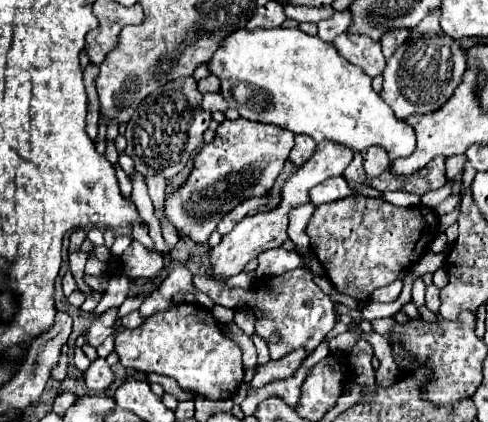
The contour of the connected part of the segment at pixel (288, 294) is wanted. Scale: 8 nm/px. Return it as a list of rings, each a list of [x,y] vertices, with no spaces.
[[[296,268],[274,278],[256,278],[248,288],[228,286],[212,280],[210,276],[194,276],[194,286],[214,304],[232,310],[252,310],[256,316],[256,334],[268,342],[272,360],[280,360],[298,348],[312,354],[336,324],[332,300],[318,288],[318,284],[314,284],[312,274],[306,268]]]

